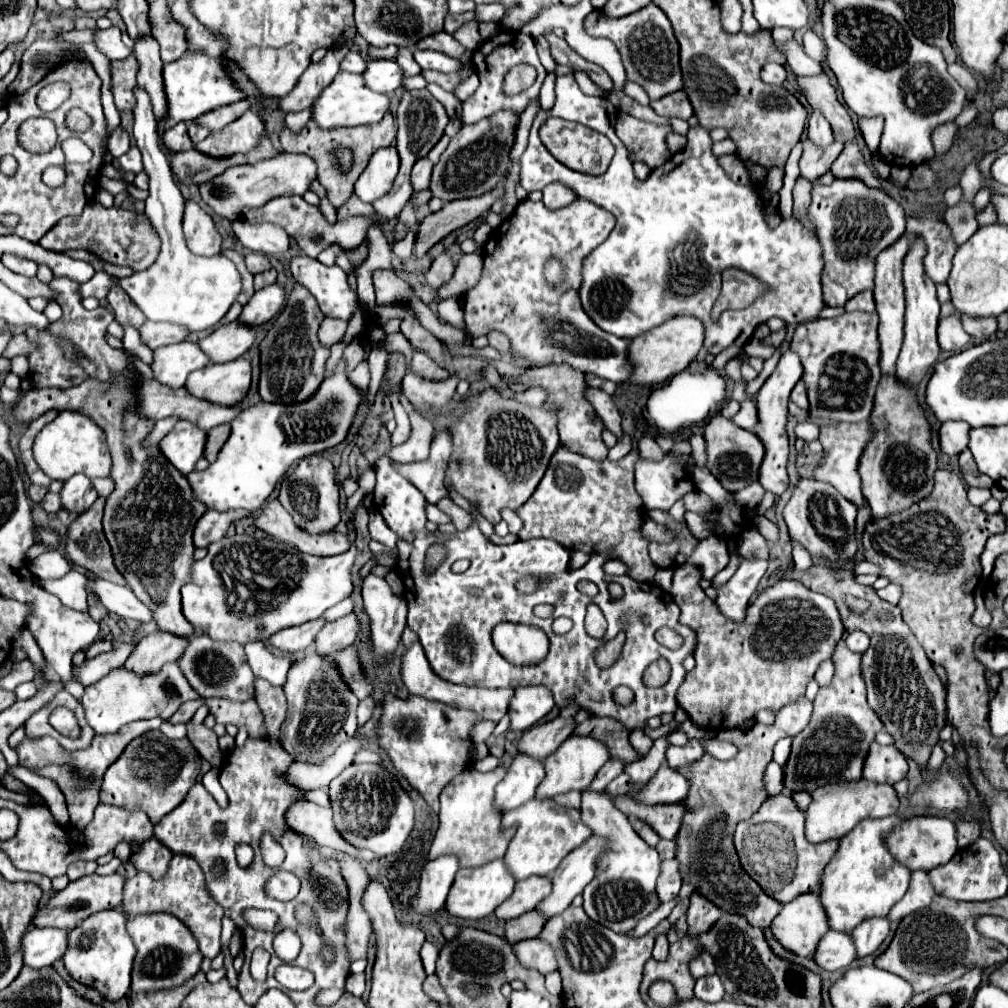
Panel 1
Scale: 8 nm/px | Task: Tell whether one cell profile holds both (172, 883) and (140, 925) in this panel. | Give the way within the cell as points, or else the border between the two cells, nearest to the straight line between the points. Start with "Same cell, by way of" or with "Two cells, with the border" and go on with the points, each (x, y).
Two cells, with the border (128, 919), (138, 915), (156, 913), (176, 916), (191, 931), (204, 957)

